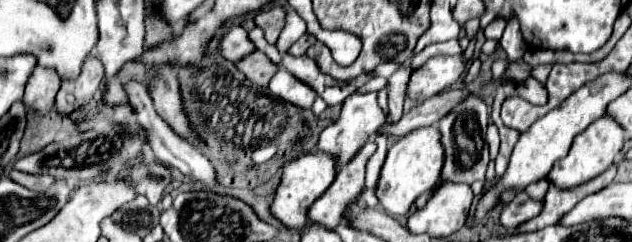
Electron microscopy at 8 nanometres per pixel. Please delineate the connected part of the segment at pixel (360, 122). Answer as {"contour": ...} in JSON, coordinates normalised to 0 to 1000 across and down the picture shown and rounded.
{"contour":[[[595,376],[592,384],[576,384],[576,393],[557,384],[544,417],[538,483],[509,541],[506,583],[503,583],[503,616],[513,624],[513,632],[519,632],[519,640],[525,640],[535,682],[544,682],[582,583],[582,566],[589,550],[595,550],[611,500],[614,500],[614,467],[604,459],[604,442],[598,434],[598,384]]]}

